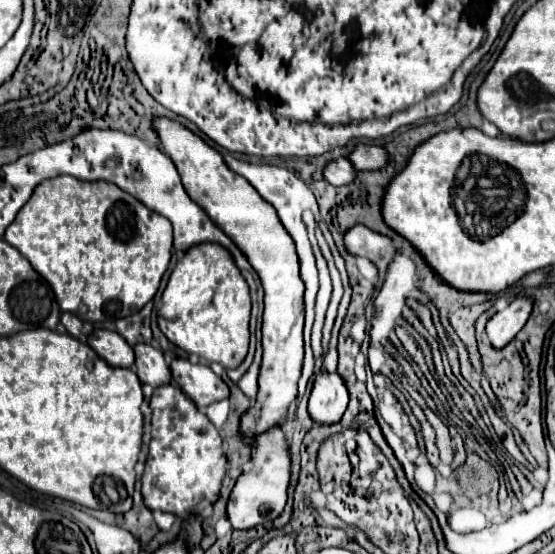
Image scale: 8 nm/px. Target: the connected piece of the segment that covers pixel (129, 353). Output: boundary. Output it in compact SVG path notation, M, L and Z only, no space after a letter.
M96 329L88 335L88 345L112 367L132 367L134 351L122 335L108 329Z

